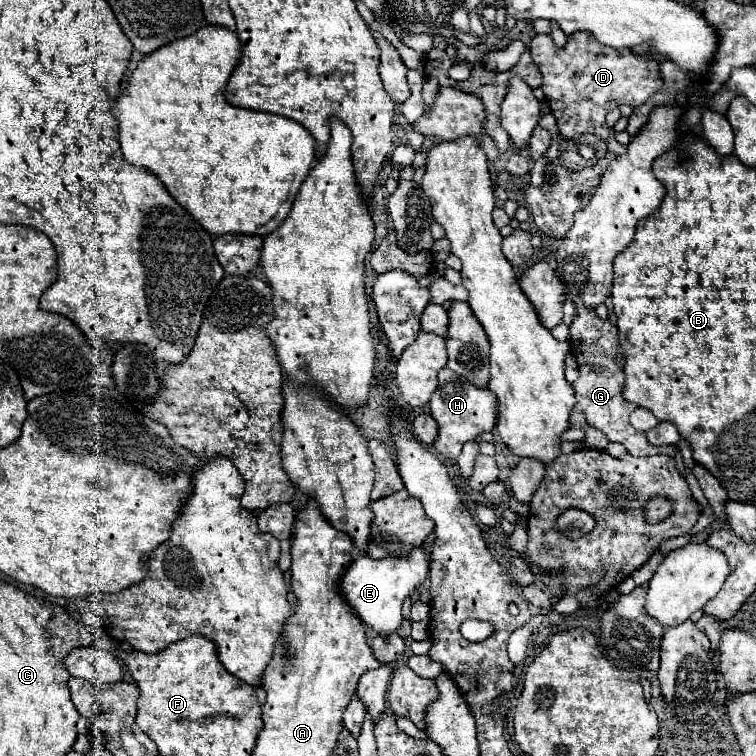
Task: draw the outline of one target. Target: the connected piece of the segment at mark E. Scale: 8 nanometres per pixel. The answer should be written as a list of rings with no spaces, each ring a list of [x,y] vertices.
[[[420,547],[410,553],[410,557],[388,557],[372,559],[368,555],[354,555],[352,563],[346,567],[338,581],[340,595],[346,599],[352,613],[376,633],[392,633],[402,623],[402,603],[408,595],[420,587],[430,571],[430,553]]]

